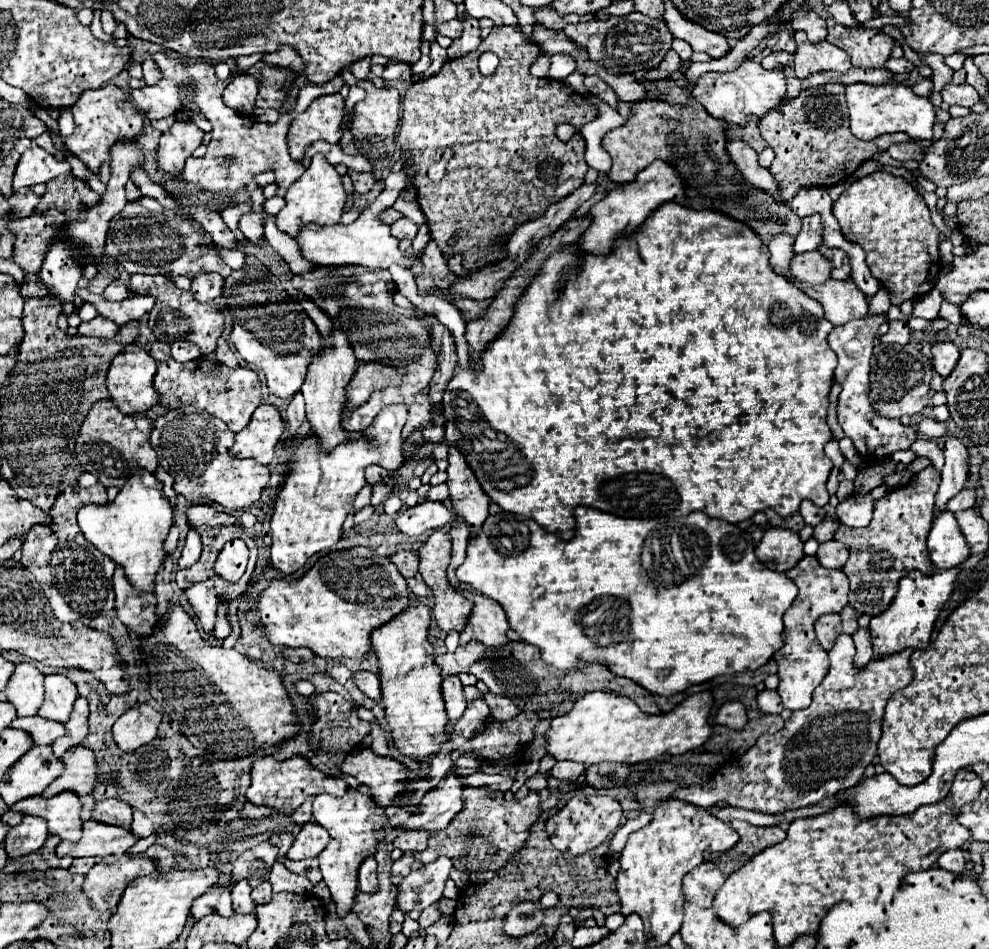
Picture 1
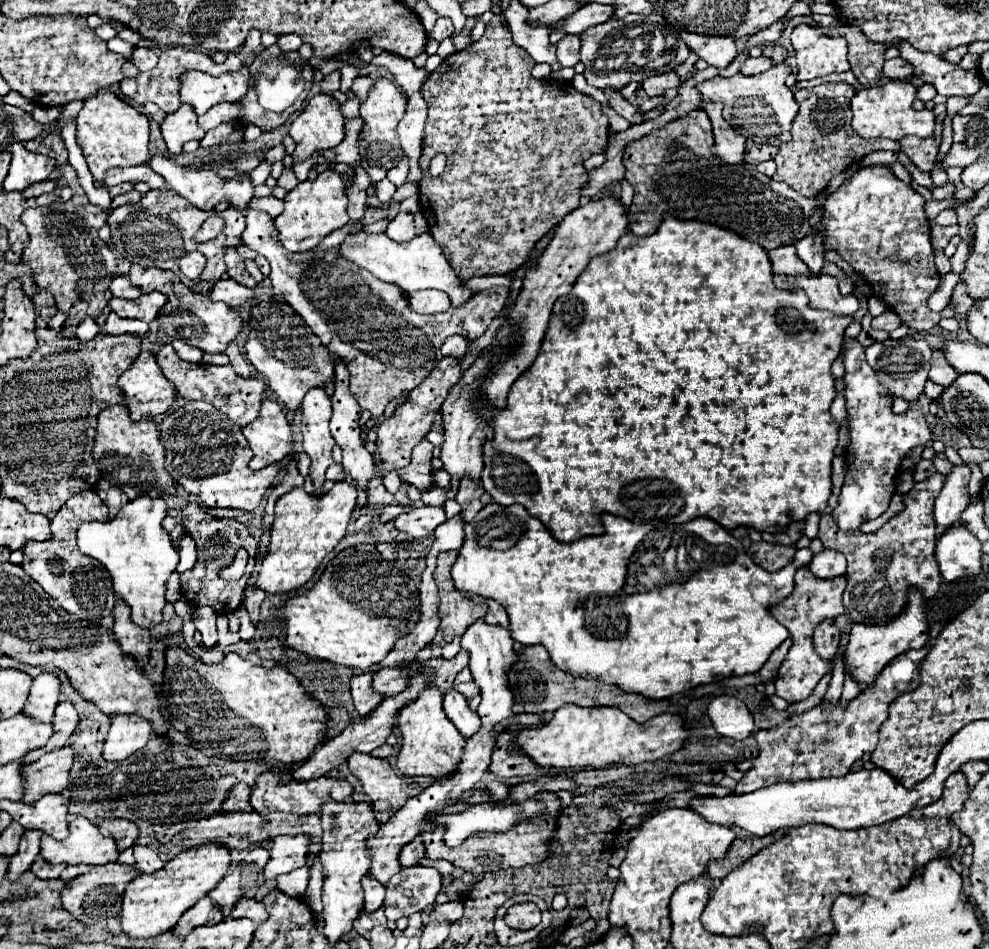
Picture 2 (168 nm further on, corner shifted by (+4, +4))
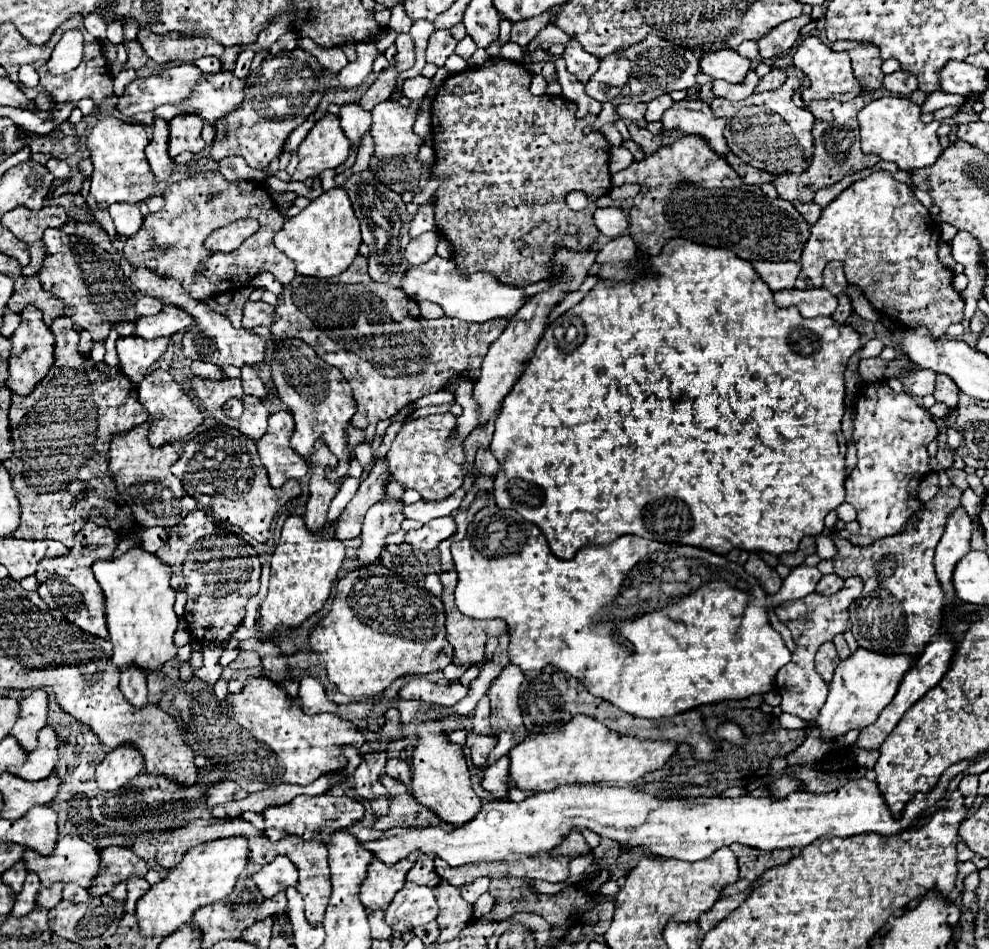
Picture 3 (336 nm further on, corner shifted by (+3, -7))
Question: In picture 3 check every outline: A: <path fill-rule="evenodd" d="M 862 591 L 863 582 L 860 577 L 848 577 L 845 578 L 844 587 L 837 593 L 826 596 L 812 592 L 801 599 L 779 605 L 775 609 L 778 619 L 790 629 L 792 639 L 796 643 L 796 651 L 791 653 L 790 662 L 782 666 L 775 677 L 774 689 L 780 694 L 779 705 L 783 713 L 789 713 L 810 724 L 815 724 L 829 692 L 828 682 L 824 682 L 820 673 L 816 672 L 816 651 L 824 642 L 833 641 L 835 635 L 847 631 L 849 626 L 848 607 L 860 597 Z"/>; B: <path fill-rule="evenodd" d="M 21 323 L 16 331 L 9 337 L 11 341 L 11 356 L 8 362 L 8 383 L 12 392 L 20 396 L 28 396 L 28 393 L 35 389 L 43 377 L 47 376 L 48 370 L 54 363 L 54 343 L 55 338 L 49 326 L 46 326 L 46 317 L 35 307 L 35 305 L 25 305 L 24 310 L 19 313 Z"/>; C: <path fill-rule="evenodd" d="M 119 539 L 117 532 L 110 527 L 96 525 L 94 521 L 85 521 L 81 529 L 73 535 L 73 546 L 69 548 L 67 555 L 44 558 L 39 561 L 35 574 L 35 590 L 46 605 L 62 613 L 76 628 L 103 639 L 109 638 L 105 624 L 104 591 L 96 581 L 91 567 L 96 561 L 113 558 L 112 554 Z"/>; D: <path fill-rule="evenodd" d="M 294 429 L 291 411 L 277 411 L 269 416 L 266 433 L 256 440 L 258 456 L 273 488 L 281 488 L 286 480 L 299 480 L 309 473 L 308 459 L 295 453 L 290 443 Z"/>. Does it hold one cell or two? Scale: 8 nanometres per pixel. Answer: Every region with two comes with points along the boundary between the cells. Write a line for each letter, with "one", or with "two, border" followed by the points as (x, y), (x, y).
A: one
B: one
C: one
D: one

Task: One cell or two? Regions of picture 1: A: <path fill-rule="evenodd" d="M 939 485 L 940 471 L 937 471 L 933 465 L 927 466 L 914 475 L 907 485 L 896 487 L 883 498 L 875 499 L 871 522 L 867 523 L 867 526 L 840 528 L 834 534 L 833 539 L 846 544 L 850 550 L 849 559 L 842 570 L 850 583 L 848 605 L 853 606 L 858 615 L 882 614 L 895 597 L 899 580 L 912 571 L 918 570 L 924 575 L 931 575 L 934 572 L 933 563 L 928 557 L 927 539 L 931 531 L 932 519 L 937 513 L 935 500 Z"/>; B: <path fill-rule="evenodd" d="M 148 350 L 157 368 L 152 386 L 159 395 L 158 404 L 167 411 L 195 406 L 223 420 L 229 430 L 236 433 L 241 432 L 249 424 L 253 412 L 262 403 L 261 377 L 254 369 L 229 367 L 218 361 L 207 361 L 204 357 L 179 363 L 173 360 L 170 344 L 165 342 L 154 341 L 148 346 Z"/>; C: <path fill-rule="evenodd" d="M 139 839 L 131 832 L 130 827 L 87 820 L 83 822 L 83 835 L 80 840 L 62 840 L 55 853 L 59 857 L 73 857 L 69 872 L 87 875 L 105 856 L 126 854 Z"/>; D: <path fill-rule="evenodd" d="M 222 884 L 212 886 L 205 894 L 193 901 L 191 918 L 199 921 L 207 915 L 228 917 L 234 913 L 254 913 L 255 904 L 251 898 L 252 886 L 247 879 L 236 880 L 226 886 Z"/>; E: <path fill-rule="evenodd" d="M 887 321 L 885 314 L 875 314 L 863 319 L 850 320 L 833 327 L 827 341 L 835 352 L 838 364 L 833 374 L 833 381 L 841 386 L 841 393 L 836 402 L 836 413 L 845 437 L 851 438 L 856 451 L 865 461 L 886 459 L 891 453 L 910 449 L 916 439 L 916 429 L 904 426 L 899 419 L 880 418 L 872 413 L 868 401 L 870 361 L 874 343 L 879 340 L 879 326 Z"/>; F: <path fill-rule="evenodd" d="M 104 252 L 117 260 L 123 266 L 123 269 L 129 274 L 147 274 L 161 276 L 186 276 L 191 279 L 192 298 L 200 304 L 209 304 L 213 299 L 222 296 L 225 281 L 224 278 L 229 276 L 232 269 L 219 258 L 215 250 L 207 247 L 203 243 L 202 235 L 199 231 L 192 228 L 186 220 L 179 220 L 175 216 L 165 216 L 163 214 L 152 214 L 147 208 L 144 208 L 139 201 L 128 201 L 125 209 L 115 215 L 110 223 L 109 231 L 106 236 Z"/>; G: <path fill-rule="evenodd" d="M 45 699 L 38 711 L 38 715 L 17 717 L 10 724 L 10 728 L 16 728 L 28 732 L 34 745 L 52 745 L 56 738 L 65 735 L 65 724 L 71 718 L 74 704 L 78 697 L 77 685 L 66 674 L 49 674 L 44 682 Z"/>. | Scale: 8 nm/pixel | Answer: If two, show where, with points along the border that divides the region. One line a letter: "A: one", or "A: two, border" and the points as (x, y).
A: one
B: one
C: two, border (102, 858), (89, 855), (73, 859)
D: two, border (229, 885), (231, 907), (234, 912)
E: one
F: two, border (224, 277), (215, 271), (203, 271), (197, 273), (192, 279)
G: two, border (38, 715), (55, 719), (64, 724)

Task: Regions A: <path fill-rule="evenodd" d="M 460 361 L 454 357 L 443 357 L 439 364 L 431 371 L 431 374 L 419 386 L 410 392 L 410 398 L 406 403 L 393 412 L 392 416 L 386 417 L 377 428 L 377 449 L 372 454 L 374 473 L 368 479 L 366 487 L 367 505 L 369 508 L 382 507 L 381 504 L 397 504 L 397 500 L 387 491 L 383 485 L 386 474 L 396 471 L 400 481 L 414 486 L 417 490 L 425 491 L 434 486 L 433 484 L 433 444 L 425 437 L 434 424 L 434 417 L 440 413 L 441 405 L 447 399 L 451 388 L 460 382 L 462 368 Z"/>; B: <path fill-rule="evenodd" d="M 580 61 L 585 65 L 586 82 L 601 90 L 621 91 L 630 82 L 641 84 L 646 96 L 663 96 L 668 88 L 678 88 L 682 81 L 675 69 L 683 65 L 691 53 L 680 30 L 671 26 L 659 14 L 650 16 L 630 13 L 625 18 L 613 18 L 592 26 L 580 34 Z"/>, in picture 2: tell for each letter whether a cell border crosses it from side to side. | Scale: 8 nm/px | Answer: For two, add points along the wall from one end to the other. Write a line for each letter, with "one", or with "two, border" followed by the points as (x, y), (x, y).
A: two, border (425, 438), (410, 452), (407, 463), (395, 470)
B: two, border (673, 71), (651, 75), (640, 83)

